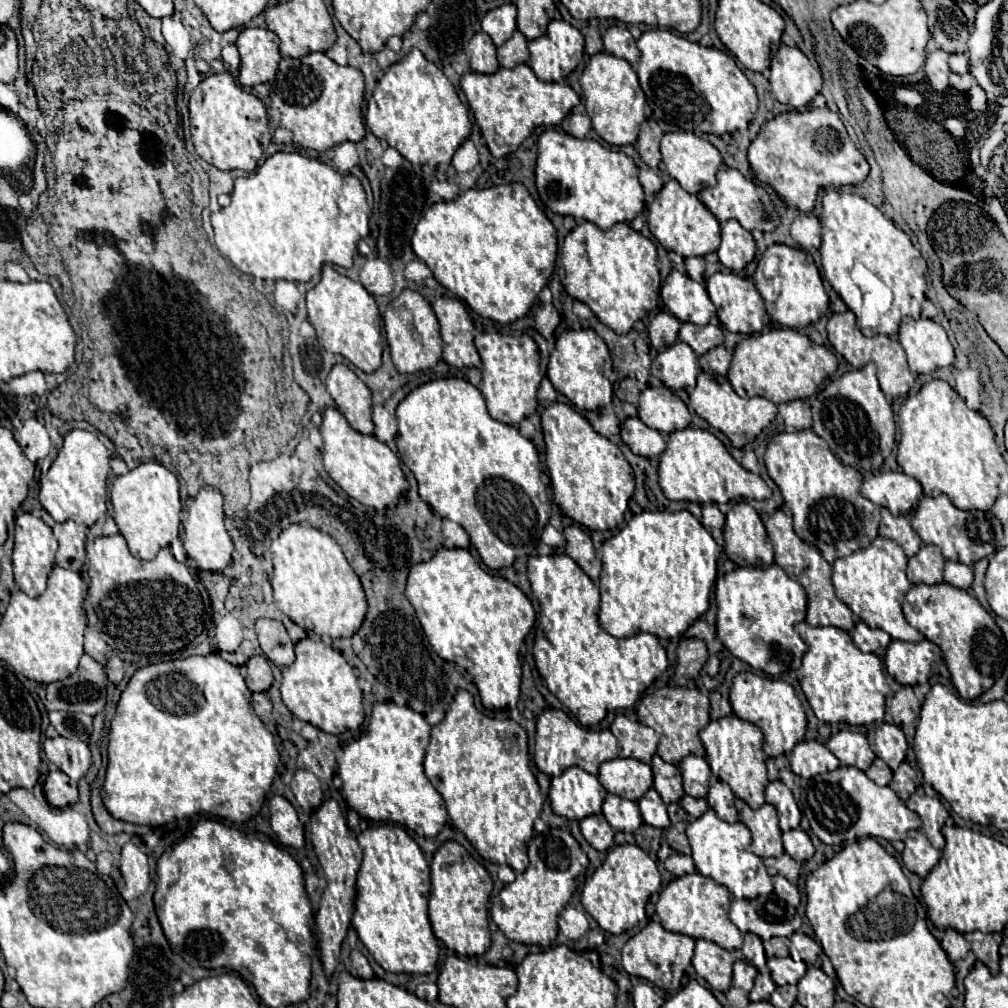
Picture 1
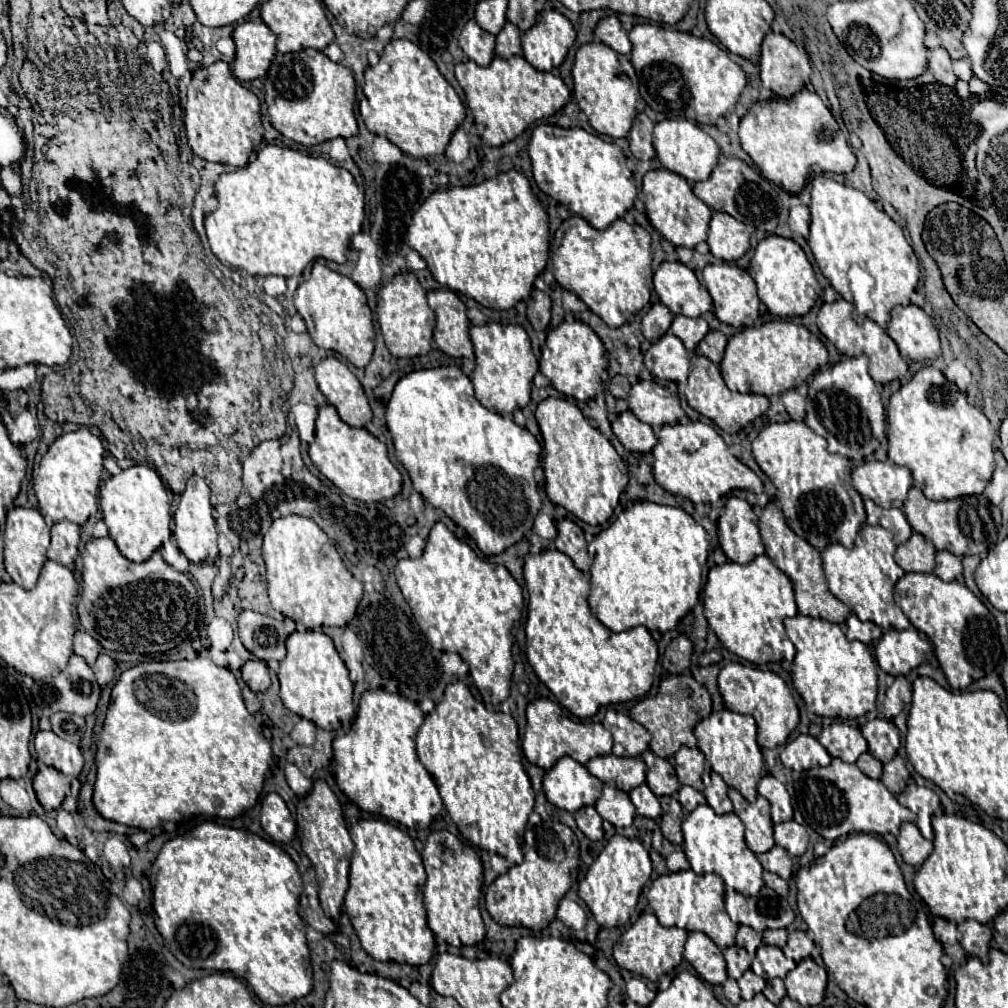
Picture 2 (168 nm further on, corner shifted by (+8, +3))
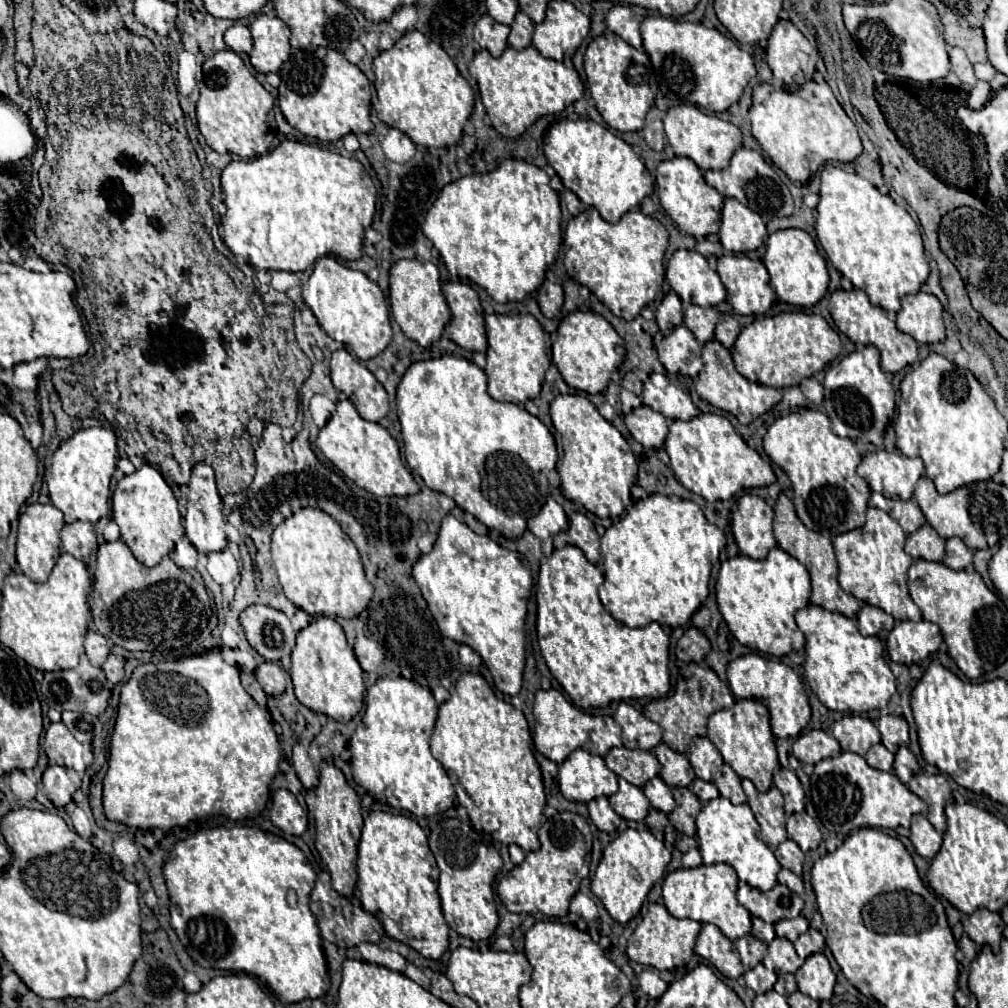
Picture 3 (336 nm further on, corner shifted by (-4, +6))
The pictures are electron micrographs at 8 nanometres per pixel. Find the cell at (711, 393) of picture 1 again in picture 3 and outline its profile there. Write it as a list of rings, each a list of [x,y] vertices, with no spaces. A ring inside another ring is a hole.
[[[711,340],[703,346],[703,362],[705,368],[699,374],[699,380],[695,384],[695,390],[699,394],[701,400],[713,404],[715,408],[721,408],[725,412],[731,412],[741,424],[749,424],[751,420],[755,420],[757,416],[765,414],[767,410],[771,410],[779,400],[781,400],[781,392],[769,386],[761,386],[761,384],[753,384],[747,378],[743,378],[737,370],[735,364],[731,360],[731,354],[727,348],[723,348],[719,342]]]

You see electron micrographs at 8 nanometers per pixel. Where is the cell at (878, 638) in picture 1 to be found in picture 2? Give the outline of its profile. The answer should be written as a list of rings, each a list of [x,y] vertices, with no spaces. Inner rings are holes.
[[[851,615],[847,621],[845,621],[845,635],[851,639],[851,641],[861,641],[869,647],[875,647],[879,637],[883,635],[881,627],[875,625],[873,621],[859,621],[857,615]]]

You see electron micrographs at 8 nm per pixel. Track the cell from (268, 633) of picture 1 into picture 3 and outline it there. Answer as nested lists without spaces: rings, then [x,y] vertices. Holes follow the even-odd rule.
[[[253,604],[241,612],[241,624],[249,644],[265,660],[279,660],[281,656],[291,654],[297,632],[283,612]]]

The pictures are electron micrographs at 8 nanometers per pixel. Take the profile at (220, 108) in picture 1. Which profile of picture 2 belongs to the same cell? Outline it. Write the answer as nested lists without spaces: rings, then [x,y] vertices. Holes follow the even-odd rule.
[[[215,61],[193,73],[183,109],[189,147],[205,161],[243,167],[263,141],[261,101],[233,77],[225,61]]]

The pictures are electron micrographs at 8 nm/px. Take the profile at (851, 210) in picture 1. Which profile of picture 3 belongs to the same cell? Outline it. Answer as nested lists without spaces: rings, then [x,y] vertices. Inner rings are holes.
[[[833,164],[821,172],[821,192],[817,206],[817,240],[827,258],[857,290],[865,290],[871,304],[897,312],[901,298],[917,294],[929,276],[929,262],[923,252],[921,230],[903,206],[881,194],[871,182],[849,174]]]

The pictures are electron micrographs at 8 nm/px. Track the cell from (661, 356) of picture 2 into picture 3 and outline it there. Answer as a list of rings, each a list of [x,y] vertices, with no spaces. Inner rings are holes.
[[[683,324],[659,342],[657,352],[659,352],[661,364],[669,374],[695,378],[703,370],[701,344]]]

